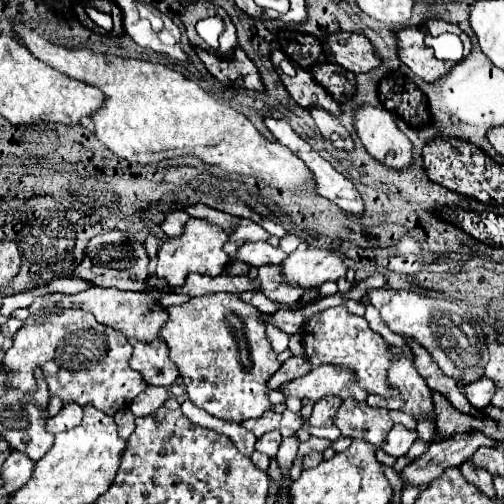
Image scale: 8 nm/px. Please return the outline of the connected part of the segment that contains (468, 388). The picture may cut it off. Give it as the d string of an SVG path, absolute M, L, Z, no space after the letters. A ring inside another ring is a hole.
M482 377L482 379L476 381L476 383L464 385L464 393L466 393L468 401L470 401L474 407L480 407L480 409L484 409L484 407L490 405L492 395L496 393L494 389L496 389L494 383L486 377Z

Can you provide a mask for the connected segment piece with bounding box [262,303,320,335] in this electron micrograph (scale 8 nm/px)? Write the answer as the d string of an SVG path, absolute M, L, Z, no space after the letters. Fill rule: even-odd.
M312 303L312 305L306 305L302 309L278 309L276 313L262 313L264 317L264 323L272 323L276 325L278 329L286 331L288 335L292 333L300 333L302 331L302 325L320 311L318 303Z

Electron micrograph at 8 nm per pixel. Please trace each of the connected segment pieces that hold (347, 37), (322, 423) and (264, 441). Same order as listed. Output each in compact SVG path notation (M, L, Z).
M334 33L326 39L330 57L352 73L368 73L380 65L380 55L370 39L360 33Z
M324 397L320 403L314 405L312 409L312 417L310 417L310 427L332 427L334 419L336 419L336 411L340 407L340 399L338 397Z
M270 431L270 433L266 433L262 439L256 441L256 451L264 453L264 455L268 455L268 457L274 457L276 451L278 451L280 441L282 441L280 431Z

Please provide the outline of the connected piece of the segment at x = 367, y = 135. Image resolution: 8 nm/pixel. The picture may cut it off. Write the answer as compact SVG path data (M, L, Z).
M364 105L358 109L354 125L366 151L380 163L392 169L406 169L414 163L412 143L398 129L390 111Z

